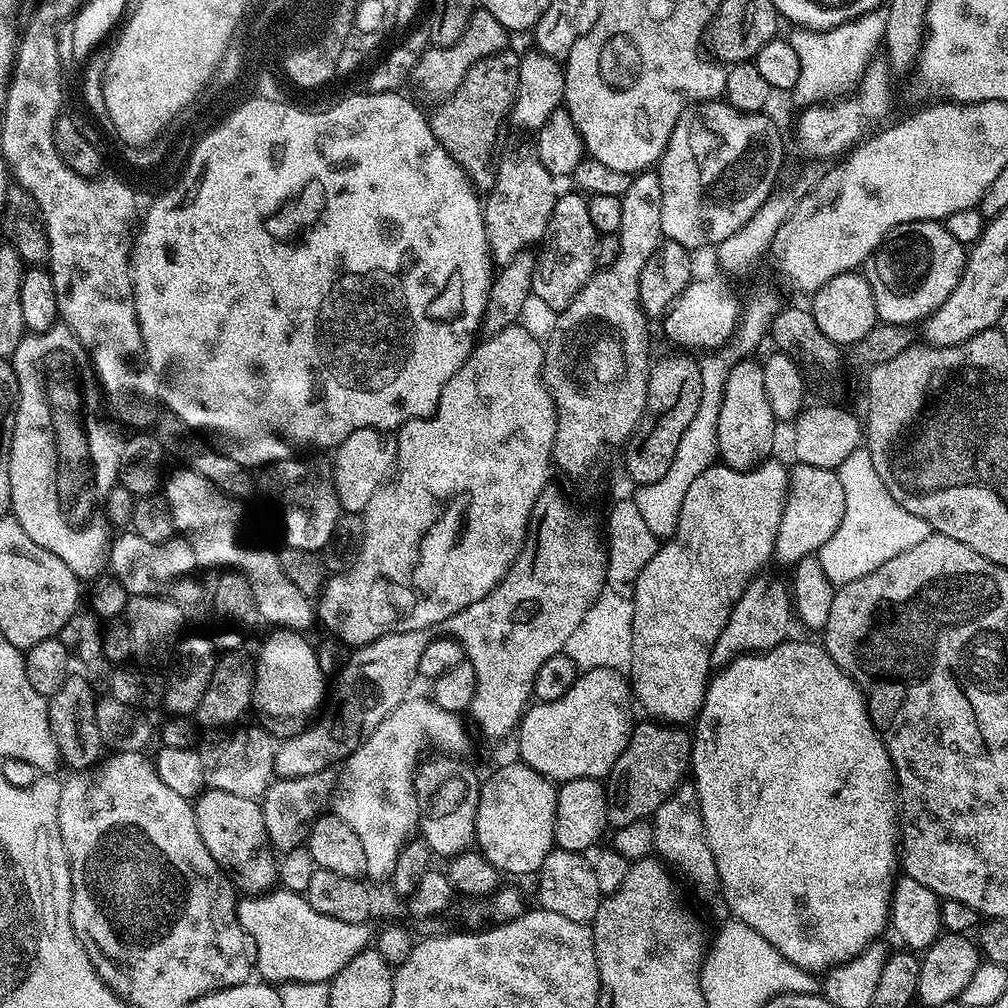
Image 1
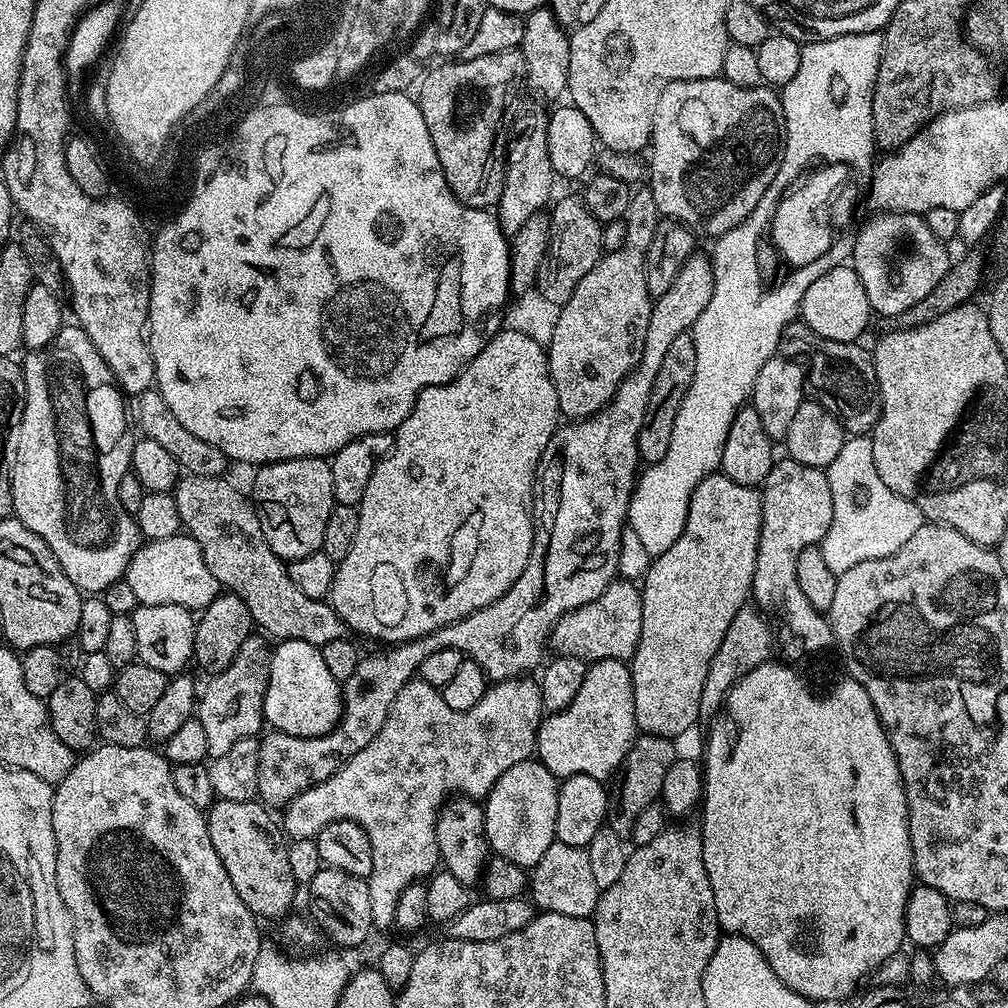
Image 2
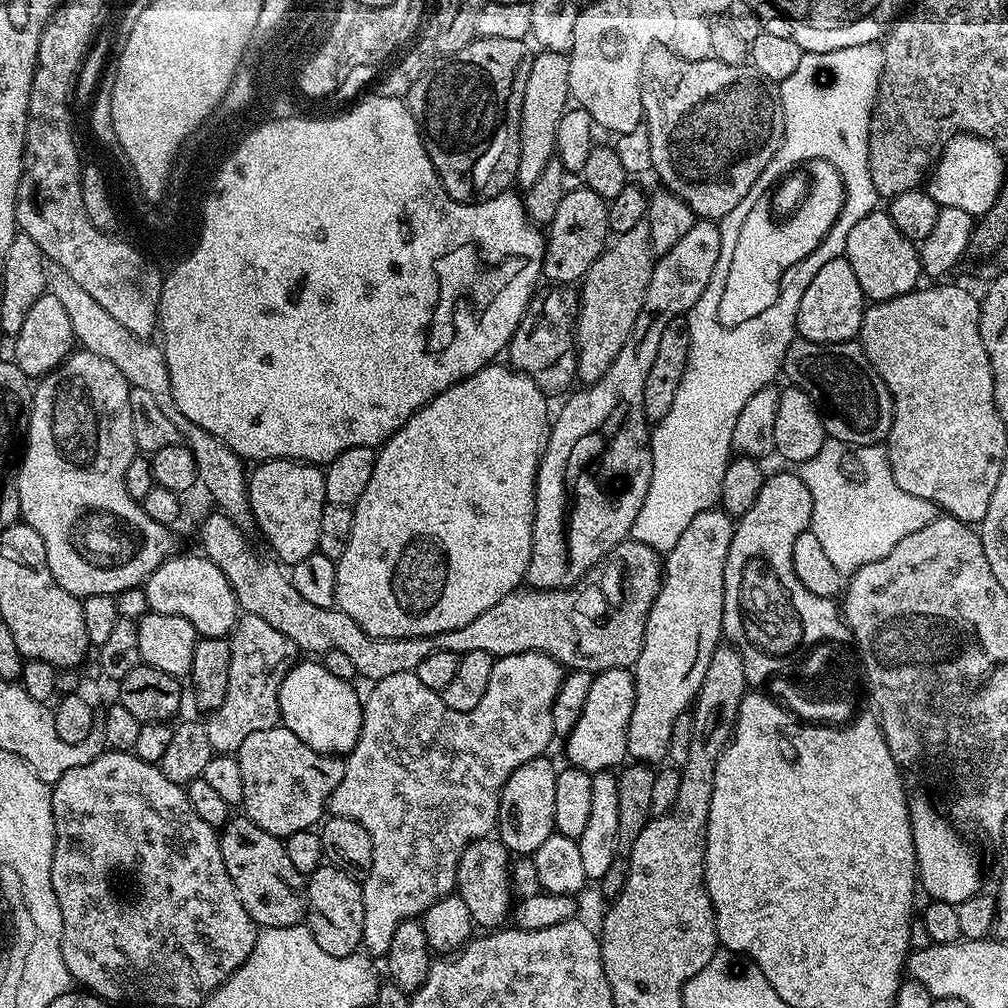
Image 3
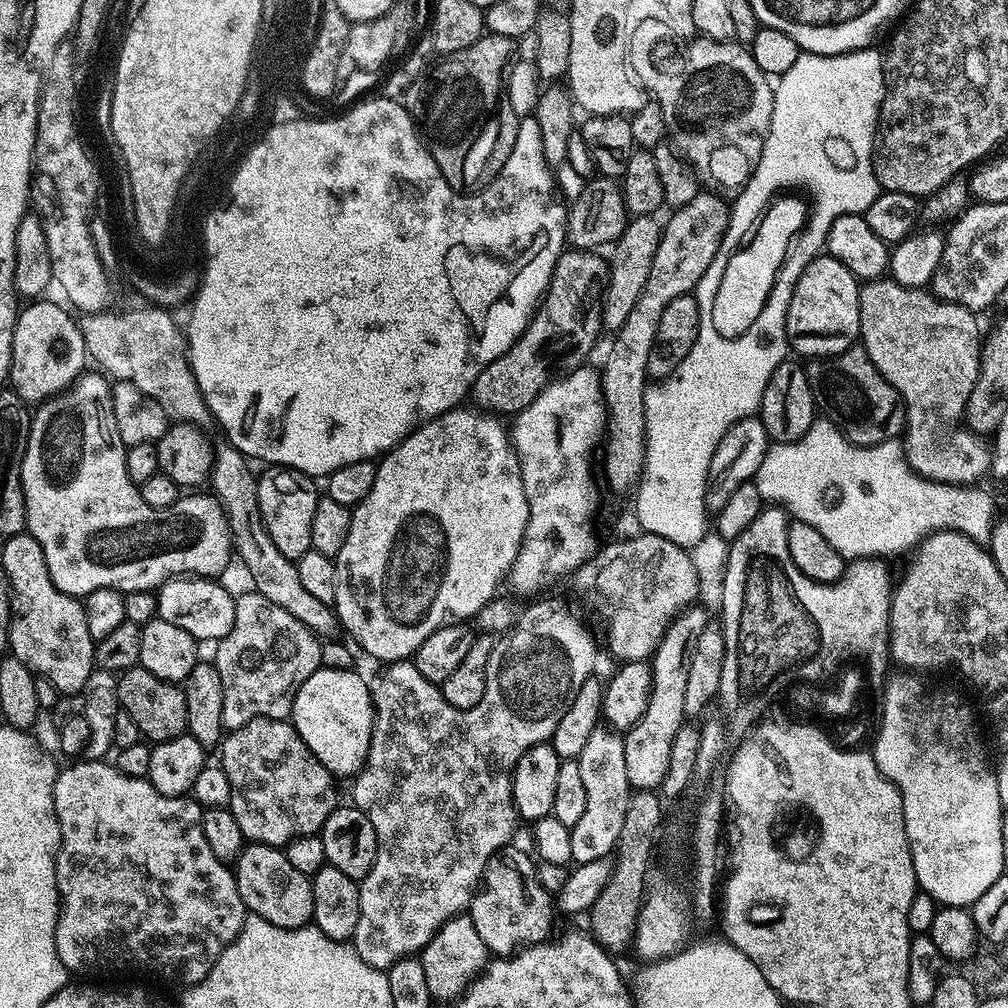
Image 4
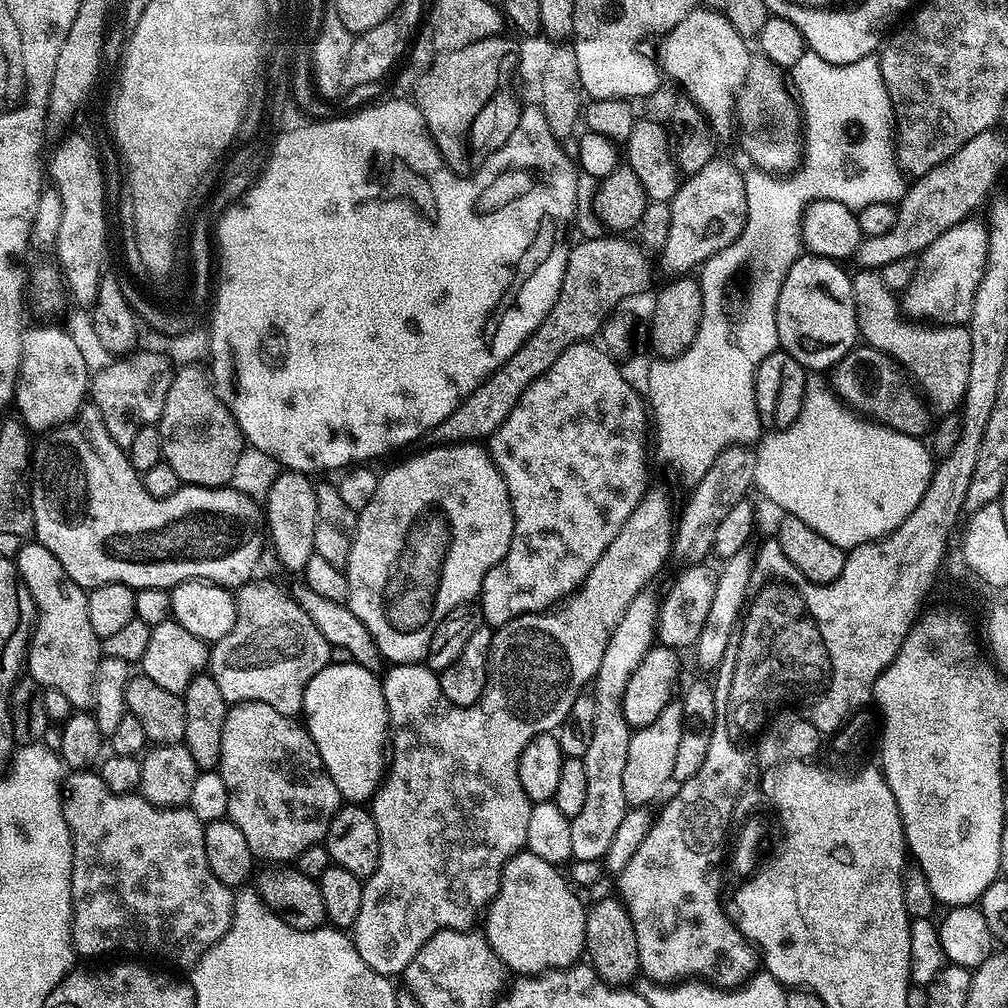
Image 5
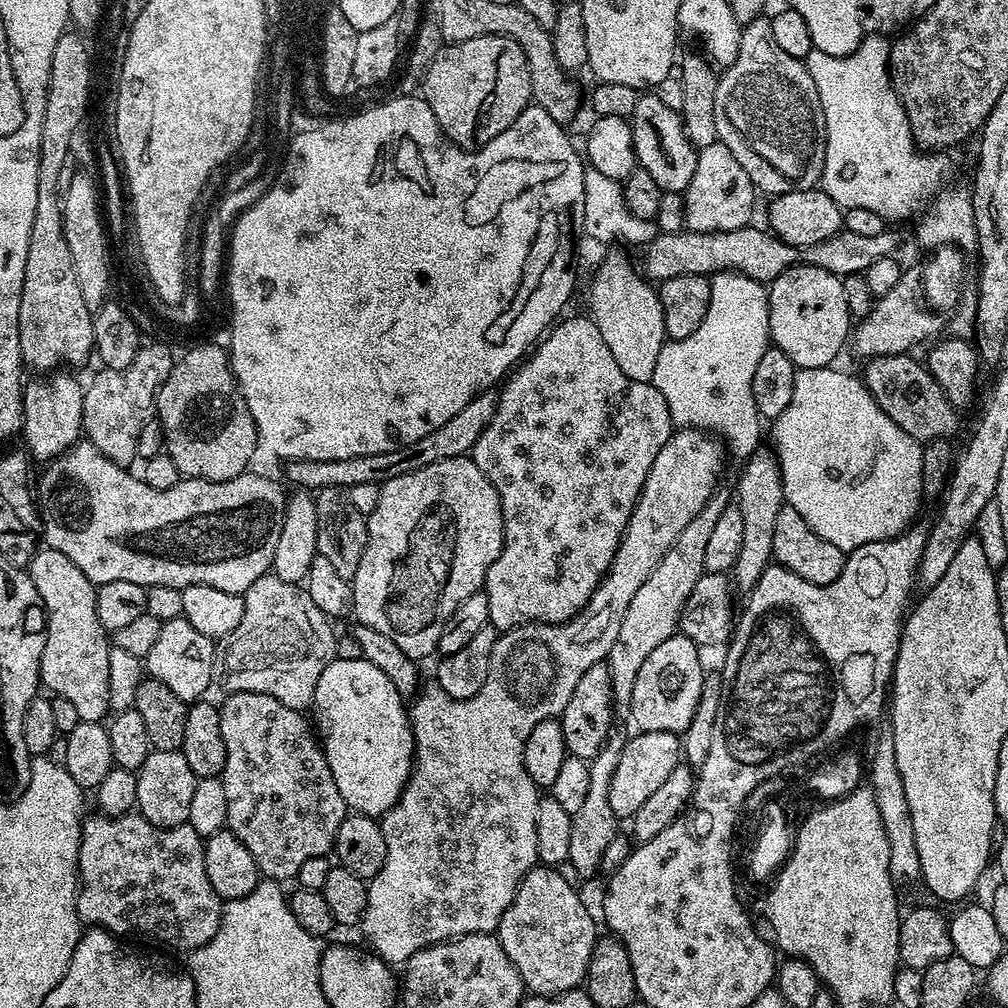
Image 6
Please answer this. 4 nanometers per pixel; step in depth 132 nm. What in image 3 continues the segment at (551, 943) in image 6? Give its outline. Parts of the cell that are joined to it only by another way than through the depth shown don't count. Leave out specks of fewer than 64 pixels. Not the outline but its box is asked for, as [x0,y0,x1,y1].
[456,838,514,930]

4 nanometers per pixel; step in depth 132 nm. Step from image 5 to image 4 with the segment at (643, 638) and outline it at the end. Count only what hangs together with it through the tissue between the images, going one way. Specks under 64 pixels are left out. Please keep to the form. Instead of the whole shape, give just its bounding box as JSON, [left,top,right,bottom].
[570,727,634,864]

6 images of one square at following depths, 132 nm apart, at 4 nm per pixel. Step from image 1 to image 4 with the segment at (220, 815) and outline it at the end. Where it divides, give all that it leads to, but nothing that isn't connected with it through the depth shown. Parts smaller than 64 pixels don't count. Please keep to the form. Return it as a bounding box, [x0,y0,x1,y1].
[234,843,314,928]

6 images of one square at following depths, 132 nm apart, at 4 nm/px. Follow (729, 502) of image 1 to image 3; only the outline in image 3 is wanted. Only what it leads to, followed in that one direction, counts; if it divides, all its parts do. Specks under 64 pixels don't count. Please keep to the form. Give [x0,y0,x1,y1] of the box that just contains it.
[628,507,733,766]

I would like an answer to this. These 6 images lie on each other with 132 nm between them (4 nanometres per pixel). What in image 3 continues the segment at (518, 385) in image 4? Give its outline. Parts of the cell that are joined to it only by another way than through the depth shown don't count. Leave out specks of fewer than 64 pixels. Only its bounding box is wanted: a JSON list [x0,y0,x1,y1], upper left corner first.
[506,286,580,394]

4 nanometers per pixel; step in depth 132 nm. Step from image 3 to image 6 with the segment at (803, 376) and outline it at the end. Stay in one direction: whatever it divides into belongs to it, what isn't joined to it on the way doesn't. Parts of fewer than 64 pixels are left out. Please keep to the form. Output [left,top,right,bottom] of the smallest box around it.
[862,355,961,442]

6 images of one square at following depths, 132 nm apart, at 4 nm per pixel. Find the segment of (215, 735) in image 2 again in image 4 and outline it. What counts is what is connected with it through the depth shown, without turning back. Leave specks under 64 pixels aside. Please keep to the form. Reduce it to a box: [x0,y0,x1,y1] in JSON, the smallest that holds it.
[214,590,321,729]

